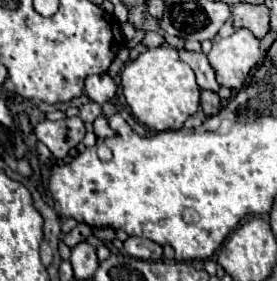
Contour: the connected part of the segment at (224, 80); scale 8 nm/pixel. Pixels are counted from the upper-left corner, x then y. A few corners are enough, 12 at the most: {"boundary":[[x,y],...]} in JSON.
{"boundary":[[248,29],[214,41],[208,53],[216,81],[240,89],[260,61]]}

